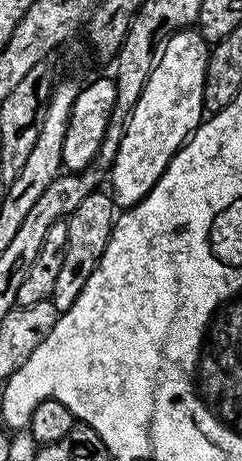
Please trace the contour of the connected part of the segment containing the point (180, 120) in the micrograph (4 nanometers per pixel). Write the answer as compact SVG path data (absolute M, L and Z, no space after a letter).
M196 27L181 29L165 40L160 57L157 58L155 71L151 71L151 79L147 79L147 87L143 87L143 95L139 95L139 103L135 103L135 111L131 111L131 119L125 128L123 143L119 143L119 151L115 155L115 163L108 174L108 184L113 184L111 196L118 206L132 207L155 187L155 183L163 175L163 171L171 163L171 159L189 140L189 134L203 120L203 83L209 62L210 44Z

